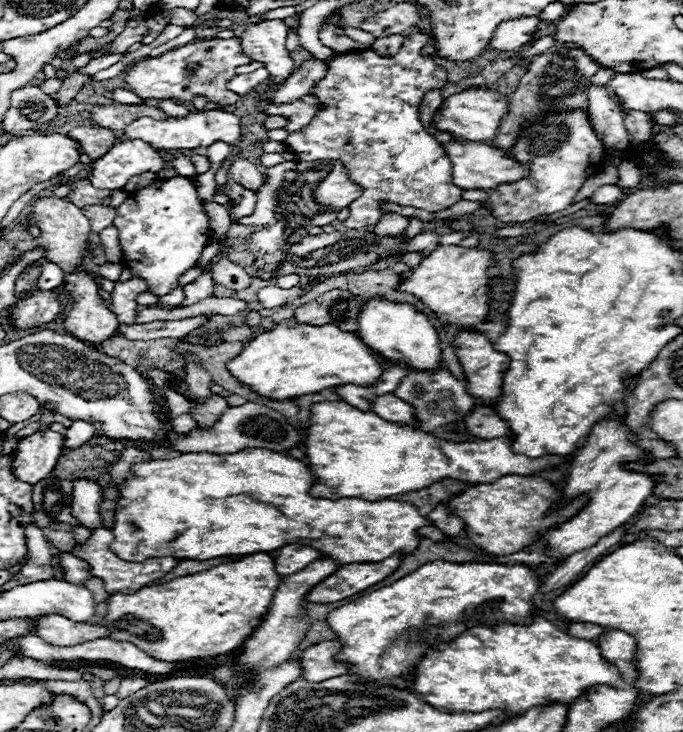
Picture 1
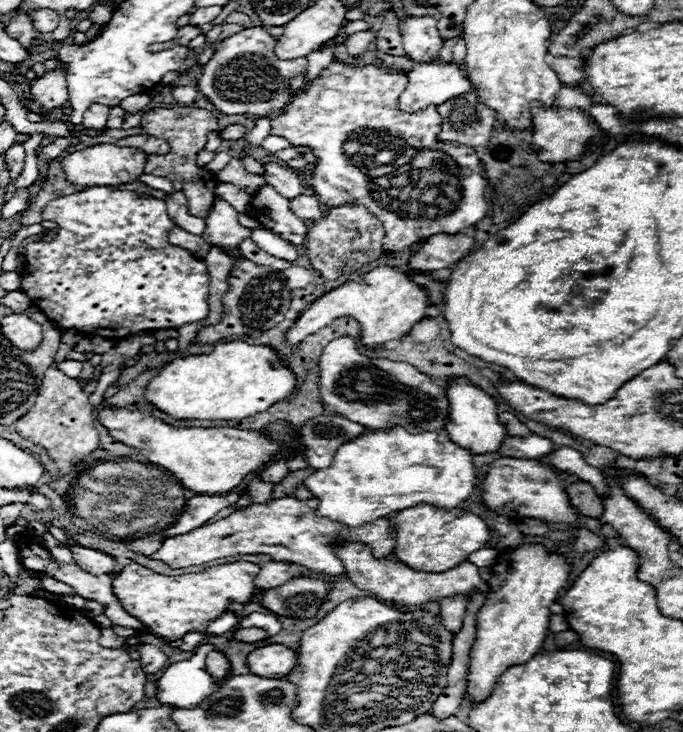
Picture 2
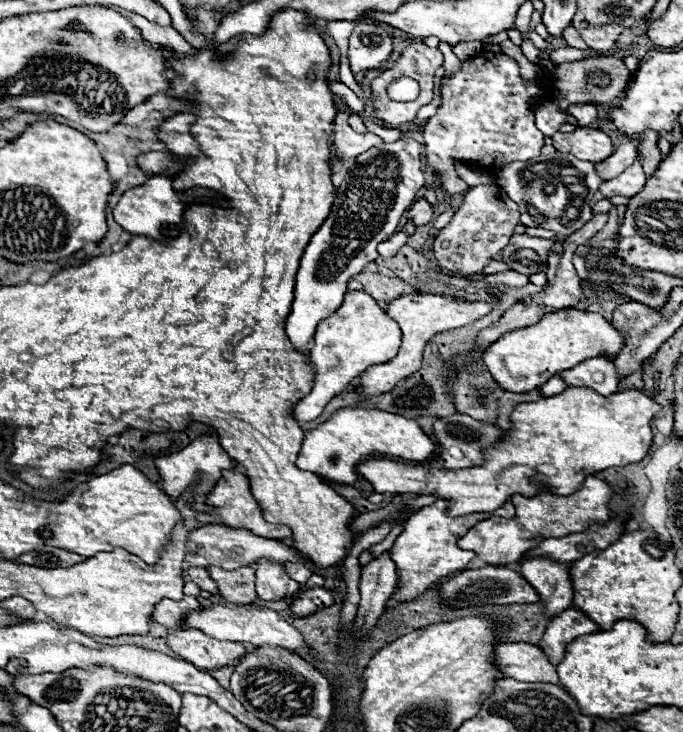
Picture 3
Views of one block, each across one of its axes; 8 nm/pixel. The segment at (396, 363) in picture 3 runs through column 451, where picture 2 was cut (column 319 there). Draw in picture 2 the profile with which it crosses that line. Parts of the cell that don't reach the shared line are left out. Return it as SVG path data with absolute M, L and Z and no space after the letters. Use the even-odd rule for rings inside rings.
M378 266L372 272L364 274L358 282L346 282L316 298L286 332L286 342L294 346L306 336L328 326L332 320L350 316L358 320L360 342L368 348L374 348L374 344L386 344L386 340L398 340L398 336L406 336L408 330L426 316L424 310L428 306L430 302L426 292L418 284L414 284L404 272L390 266Z

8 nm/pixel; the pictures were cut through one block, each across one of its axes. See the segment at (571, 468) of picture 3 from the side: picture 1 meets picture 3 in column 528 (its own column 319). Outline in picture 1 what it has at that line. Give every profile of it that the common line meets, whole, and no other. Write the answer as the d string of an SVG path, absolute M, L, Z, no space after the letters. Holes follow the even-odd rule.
M342 400L318 402L310 410L306 432L306 456L314 468L316 482L312 496L320 498L362 498L384 500L394 494L406 494L426 488L440 478L458 478L464 482L492 482L506 474L534 474L560 464L560 456L528 458L512 452L508 438L452 442L440 440L428 432L386 422L374 412L362 412Z

